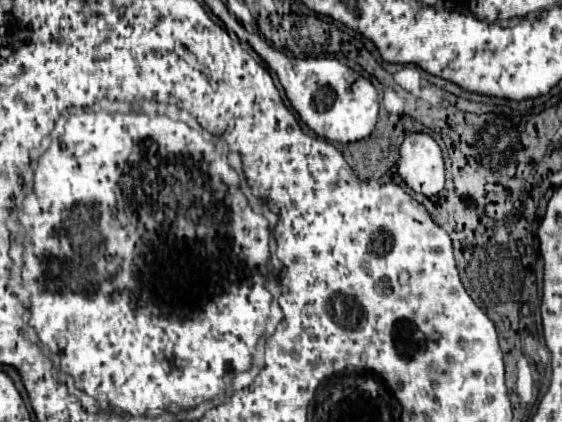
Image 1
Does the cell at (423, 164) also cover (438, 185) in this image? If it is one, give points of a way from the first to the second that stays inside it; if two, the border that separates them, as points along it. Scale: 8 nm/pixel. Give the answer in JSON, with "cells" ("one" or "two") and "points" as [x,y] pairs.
{"cells":"one","points":[[426,176]]}

